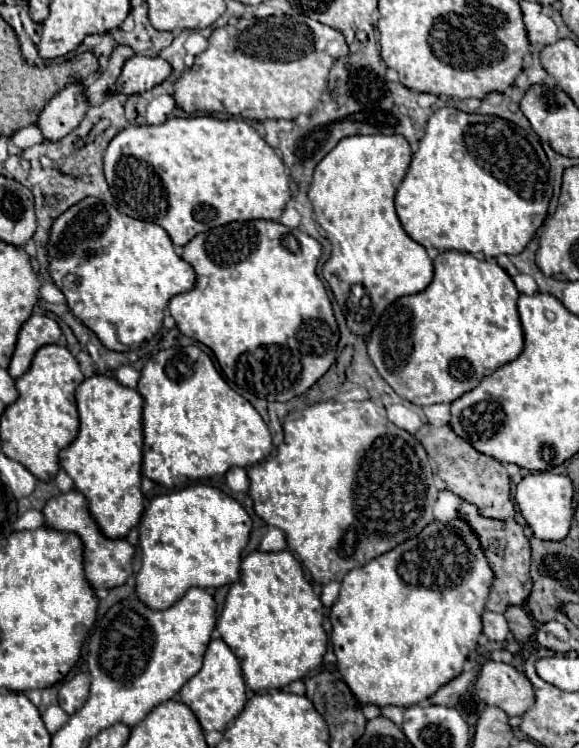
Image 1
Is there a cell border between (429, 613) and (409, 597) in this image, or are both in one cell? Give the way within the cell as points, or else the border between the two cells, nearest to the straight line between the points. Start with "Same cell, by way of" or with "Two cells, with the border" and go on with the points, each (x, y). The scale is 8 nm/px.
Same cell, by way of (417, 609)

